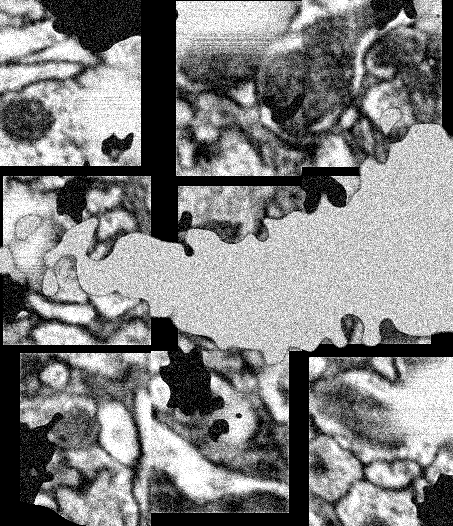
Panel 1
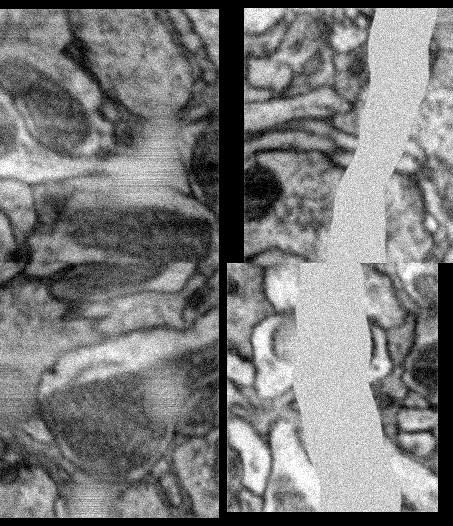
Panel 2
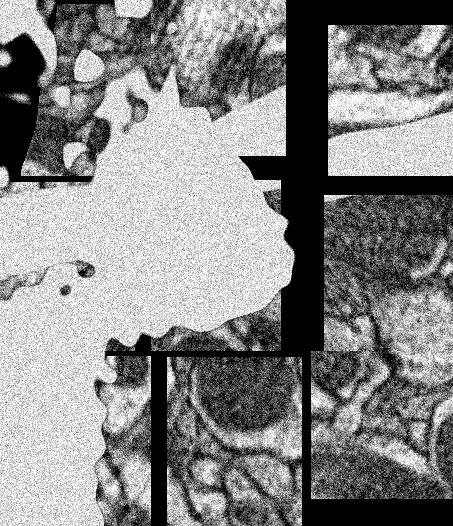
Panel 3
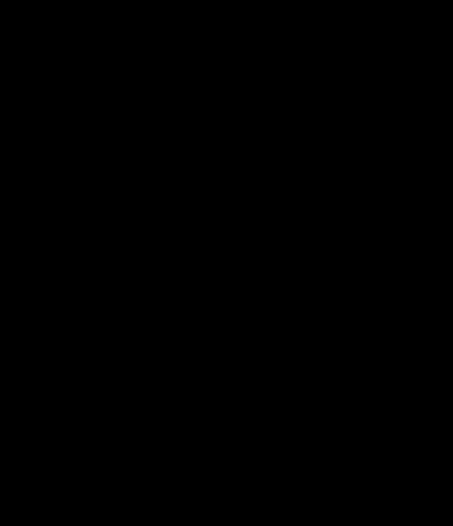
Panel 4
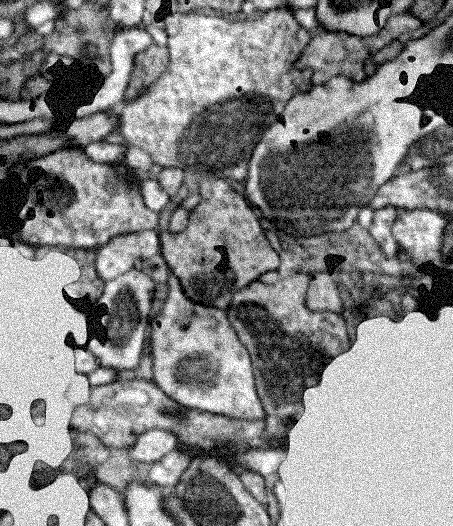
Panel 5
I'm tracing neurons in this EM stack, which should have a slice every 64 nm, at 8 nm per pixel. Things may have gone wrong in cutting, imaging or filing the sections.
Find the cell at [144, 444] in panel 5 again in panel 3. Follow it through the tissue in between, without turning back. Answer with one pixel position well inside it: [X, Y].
[208, 471]

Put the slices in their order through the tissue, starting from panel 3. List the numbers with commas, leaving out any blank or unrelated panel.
3, 2, 1, 5

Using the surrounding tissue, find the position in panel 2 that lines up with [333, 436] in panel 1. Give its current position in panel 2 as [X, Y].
[118, 259]

